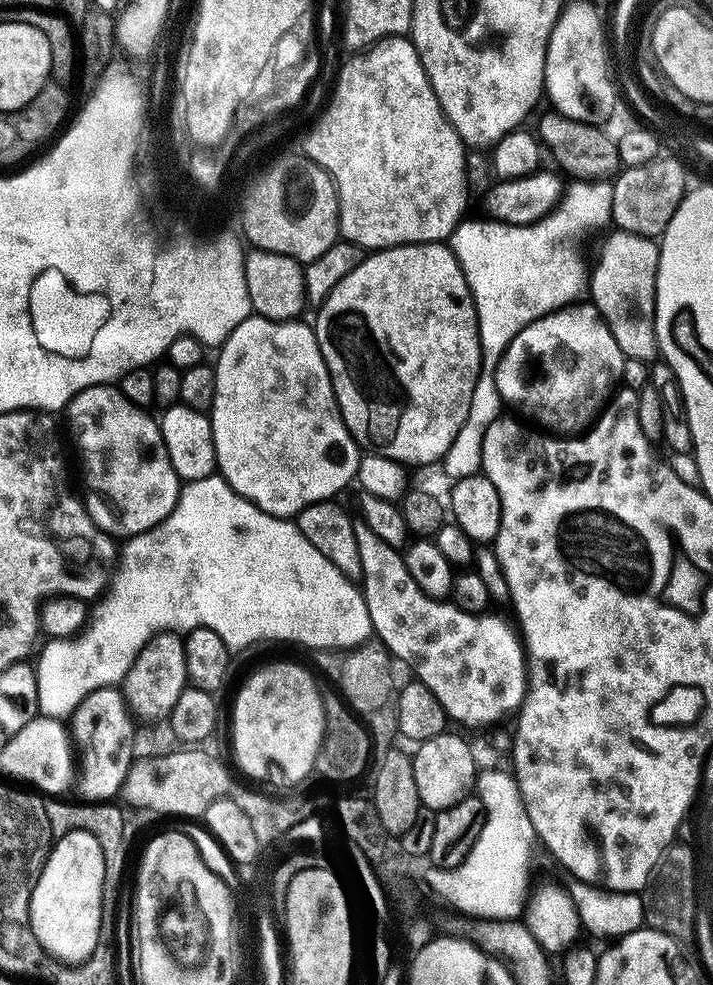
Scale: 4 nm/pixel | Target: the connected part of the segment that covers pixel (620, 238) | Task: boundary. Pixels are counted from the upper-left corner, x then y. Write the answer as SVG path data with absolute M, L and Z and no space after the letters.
M613 231L613 236L600 248L600 257L596 260L596 269L590 272L591 303L600 311L600 317L606 322L618 350L629 361L648 360L652 362L660 356L660 343L656 337L656 279L660 265L660 246L655 239L646 236L632 236L629 232Z

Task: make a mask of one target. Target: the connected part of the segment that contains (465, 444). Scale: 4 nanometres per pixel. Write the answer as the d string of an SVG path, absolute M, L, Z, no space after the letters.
M573 179L568 188L556 201L548 215L537 220L535 224L501 224L498 220L487 218L480 220L465 219L457 224L450 237L450 247L454 258L458 258L458 266L462 266L462 274L472 291L476 303L478 318L478 334L480 335L480 377L474 386L474 394L470 397L470 414L466 414L466 422L462 422L462 430L450 442L450 450L446 450L442 461L444 472L449 481L477 475L482 469L482 438L486 438L486 430L490 430L490 422L494 422L502 414L502 401L496 385L496 367L504 351L514 342L514 338L530 322L542 318L546 314L566 308L577 299L580 291L586 288L586 268L584 272L584 256L580 253L580 243L591 232L596 232L612 218L612 184Z

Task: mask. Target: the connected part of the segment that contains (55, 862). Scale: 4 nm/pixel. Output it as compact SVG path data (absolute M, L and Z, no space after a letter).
M73 831L57 839L48 853L40 877L32 885L32 929L44 951L67 966L77 966L92 956L99 936L103 910L104 862L94 834Z

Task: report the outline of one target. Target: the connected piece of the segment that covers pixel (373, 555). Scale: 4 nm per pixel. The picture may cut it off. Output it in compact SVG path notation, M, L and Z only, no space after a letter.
M365 522L354 523L354 538L358 542L358 558L362 558L362 591L375 639L399 663L401 660L416 671L415 679L421 680L432 691L455 723L457 720L468 728L484 728L487 724L498 723L503 716L511 717L524 703L526 691L526 649L521 637L514 630L512 633L498 616L472 616L451 602L427 596L422 586L414 582L403 555L382 542Z

